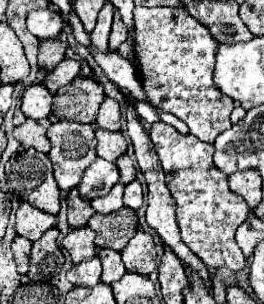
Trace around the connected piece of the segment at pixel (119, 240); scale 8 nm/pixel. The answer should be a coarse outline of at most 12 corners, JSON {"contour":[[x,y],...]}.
{"contour":[[123,206],[93,214],[95,246],[121,252],[137,232],[137,212]]}

